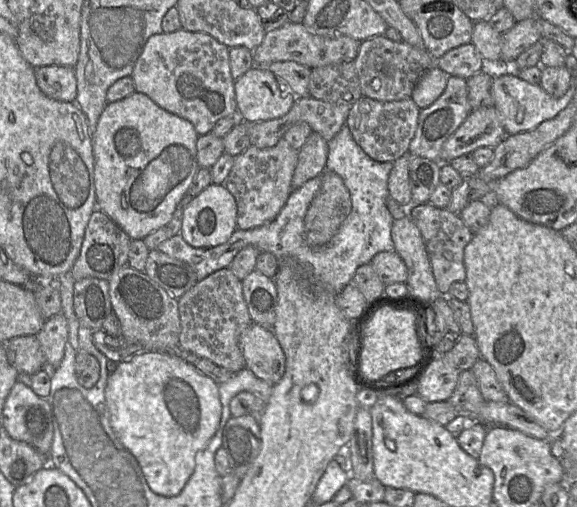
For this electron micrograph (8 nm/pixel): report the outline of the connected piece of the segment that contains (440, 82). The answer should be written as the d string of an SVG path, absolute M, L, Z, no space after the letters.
M437 66L431 67L418 80L411 98L420 110L432 105L445 91L448 75Z

